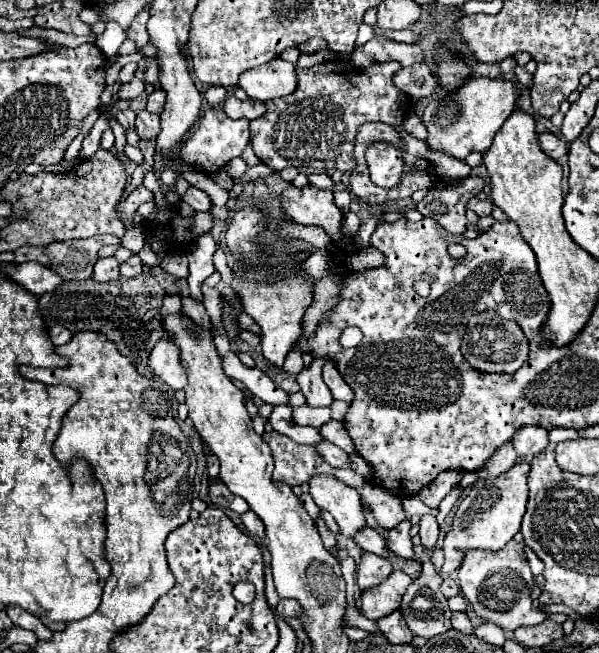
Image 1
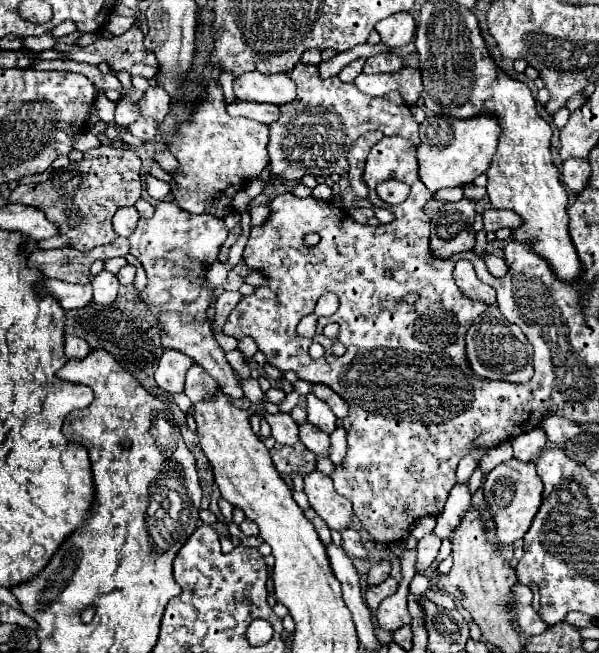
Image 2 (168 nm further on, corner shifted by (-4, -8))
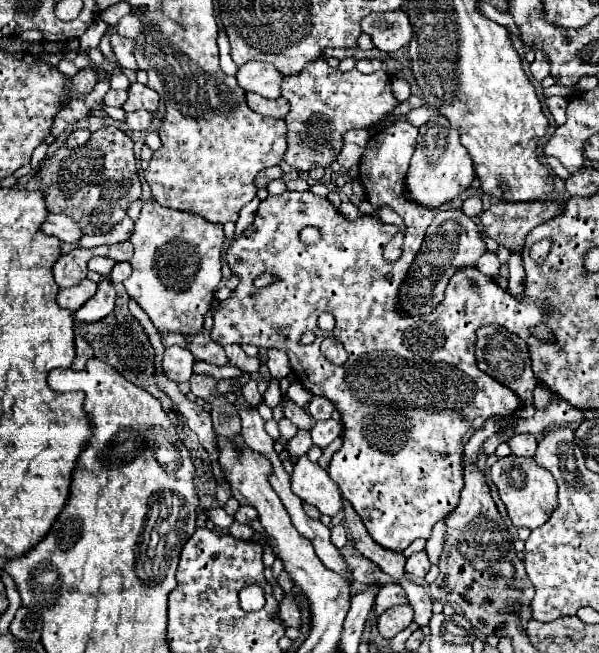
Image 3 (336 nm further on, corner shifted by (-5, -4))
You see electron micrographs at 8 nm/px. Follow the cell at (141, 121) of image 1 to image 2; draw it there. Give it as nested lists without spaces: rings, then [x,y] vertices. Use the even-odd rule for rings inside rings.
[[[140,117],[136,123],[132,123],[128,127],[128,131],[138,137],[140,141],[152,141],[156,137],[156,131],[158,131],[158,123],[154,119],[148,119],[148,117]]]

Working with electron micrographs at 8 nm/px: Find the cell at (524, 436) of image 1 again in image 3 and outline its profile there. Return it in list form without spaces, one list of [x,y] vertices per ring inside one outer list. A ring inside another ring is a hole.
[[[521,433],[509,441],[509,447],[511,447],[511,453],[517,457],[533,457],[537,449],[537,439],[531,433]]]

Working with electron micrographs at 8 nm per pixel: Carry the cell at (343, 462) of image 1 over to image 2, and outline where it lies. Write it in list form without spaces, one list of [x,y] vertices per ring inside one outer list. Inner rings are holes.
[[[304,421],[298,427],[300,427],[298,437],[310,451],[314,451],[316,455],[328,455],[328,447],[330,447],[330,435],[328,433],[320,431],[310,421]]]

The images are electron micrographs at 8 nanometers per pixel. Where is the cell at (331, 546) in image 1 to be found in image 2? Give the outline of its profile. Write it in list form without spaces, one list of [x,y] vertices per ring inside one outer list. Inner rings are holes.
[[[306,509],[304,511],[304,515],[312,521],[312,525],[314,525],[314,529],[316,529],[316,533],[318,533],[318,537],[320,537],[320,541],[324,543],[324,545],[328,545],[332,539],[330,539],[330,529],[328,529],[328,525],[326,525],[326,521],[322,521],[316,513],[314,513],[314,509]]]

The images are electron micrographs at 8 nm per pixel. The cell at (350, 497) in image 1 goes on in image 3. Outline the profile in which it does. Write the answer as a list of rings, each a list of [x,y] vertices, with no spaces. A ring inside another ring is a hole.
[[[307,457],[295,461],[295,469],[291,473],[291,489],[305,503],[317,507],[323,515],[335,517],[343,509],[339,487],[331,481],[323,467],[309,461]]]

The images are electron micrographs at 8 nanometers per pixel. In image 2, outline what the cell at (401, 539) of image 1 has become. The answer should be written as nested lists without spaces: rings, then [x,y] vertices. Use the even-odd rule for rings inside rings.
[[[380,561],[380,563],[376,563],[376,565],[372,565],[370,567],[370,571],[368,571],[368,587],[374,587],[374,585],[380,585],[386,577],[390,575],[390,563],[388,561]]]

